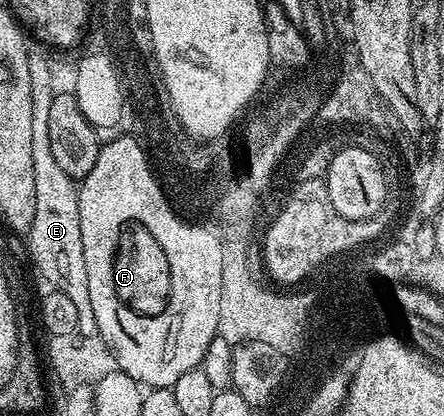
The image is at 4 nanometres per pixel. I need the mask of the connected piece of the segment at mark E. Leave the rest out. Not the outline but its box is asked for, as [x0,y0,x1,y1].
[28,50,99,339]

